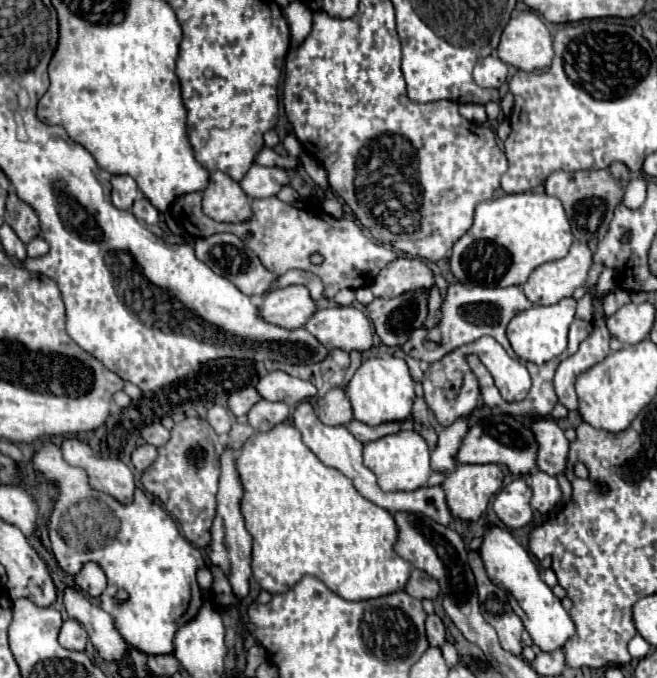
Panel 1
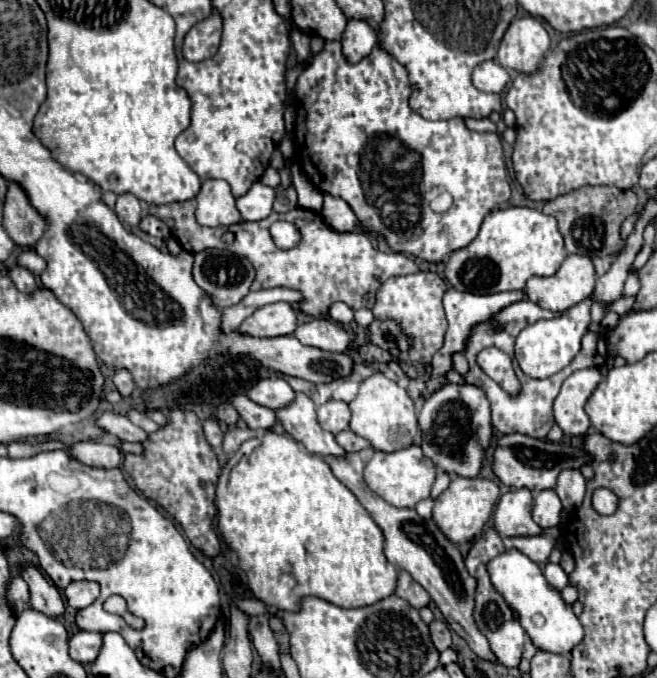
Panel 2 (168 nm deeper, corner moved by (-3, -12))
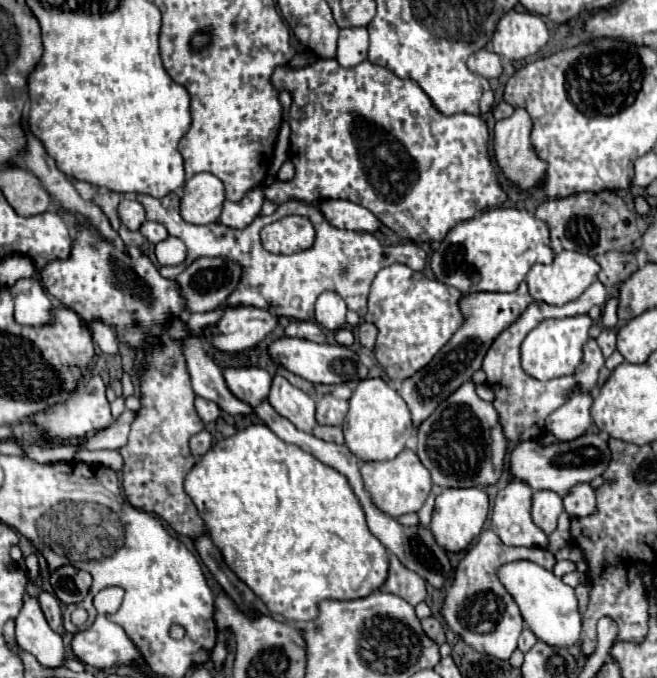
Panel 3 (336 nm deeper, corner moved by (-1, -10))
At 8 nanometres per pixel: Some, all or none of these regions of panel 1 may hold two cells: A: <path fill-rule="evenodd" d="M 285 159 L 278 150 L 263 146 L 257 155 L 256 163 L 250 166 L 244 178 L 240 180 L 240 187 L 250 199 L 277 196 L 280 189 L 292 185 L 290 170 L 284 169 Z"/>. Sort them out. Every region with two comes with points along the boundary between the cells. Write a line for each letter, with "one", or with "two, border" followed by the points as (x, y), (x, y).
A: two, border (256, 163), (269, 166), (282, 167)

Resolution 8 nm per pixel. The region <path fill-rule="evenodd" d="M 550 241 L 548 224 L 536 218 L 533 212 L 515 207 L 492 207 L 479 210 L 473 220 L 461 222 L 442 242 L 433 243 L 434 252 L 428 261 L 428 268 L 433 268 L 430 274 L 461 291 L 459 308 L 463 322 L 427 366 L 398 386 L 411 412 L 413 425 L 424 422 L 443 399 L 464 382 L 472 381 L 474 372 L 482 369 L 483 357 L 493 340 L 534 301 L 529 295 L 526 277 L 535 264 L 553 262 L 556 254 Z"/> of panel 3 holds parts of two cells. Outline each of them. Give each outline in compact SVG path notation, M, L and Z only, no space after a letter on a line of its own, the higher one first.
M492 207L483 208L471 221L461 222L447 233L442 242L434 242L434 252L428 261L428 268L434 279L453 286L462 294L475 292L515 292L521 282L526 281L529 269L535 264L551 264L556 254L550 246L551 236L548 224L534 216L527 209Z
M526 281L521 282L515 292L475 292L461 295L459 308L463 322L459 328L427 366L398 386L398 392L411 412L413 425L418 426L420 422L424 422L443 399L449 397L464 382L472 381L474 372L482 369L483 357L493 340L515 322L531 301L534 299L529 295Z

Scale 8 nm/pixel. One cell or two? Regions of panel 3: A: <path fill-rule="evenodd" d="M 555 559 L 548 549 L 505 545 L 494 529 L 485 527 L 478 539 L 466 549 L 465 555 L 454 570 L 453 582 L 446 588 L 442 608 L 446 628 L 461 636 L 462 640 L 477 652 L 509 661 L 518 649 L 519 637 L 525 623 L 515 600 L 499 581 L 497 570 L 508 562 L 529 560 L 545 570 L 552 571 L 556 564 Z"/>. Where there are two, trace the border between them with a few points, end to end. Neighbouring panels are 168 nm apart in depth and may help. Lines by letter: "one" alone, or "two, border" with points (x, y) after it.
A: one

